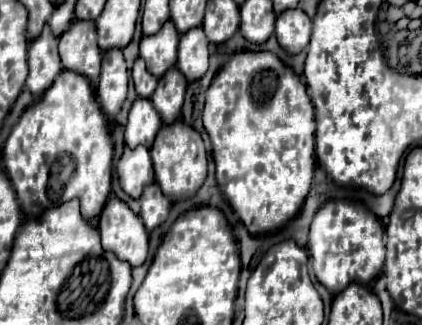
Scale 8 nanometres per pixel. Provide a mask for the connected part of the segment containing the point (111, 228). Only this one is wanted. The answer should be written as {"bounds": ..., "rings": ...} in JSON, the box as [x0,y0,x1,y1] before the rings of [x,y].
{"bounds":[99,194,149,266],"rings":[[[115,194],[109,196],[99,214],[99,234],[103,248],[115,252],[119,260],[127,260],[131,266],[145,262],[149,236],[143,220]]]}

